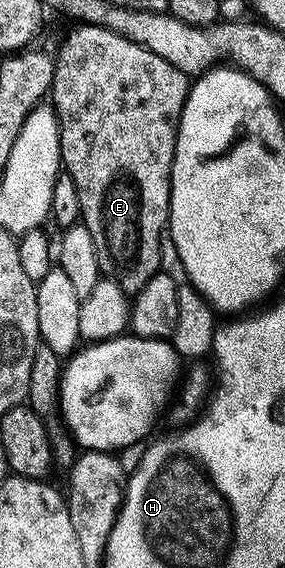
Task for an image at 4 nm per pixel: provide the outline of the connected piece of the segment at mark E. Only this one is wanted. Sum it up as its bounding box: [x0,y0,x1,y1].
[50,23,190,294]

